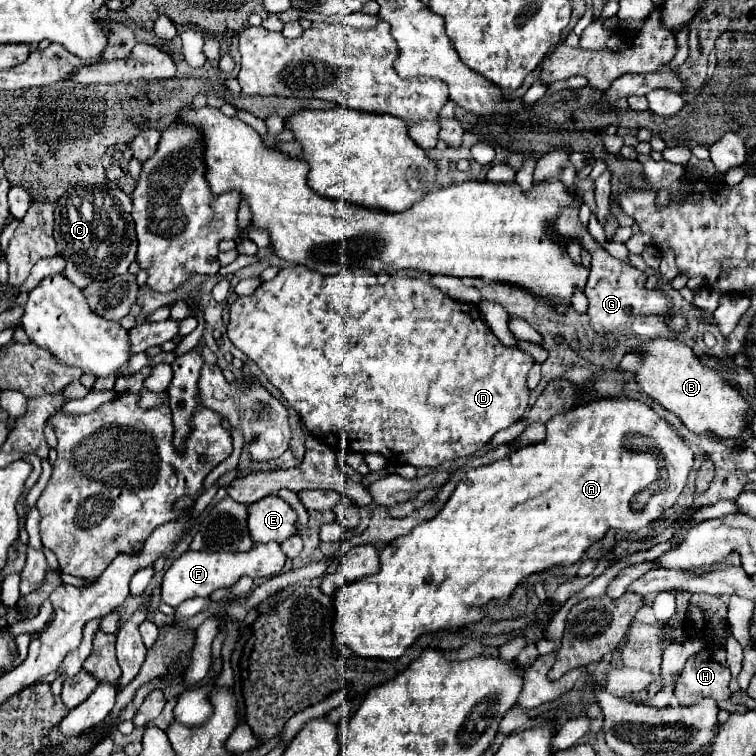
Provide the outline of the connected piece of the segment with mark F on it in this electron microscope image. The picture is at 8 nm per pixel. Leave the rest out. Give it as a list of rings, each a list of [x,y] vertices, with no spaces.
[[[266,543],[252,547],[246,553],[204,553],[204,551],[186,551],[182,557],[174,559],[162,579],[162,601],[170,607],[178,607],[186,599],[208,597],[216,589],[234,585],[242,575],[252,579],[268,579],[282,571],[286,555],[280,551],[278,543]]]

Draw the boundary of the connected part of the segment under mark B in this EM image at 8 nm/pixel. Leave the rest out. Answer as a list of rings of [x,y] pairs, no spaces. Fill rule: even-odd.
[[[652,339],[638,351],[646,353],[642,367],[636,371],[636,381],[642,391],[672,411],[690,431],[714,433],[720,439],[738,439],[748,429],[750,403],[736,385],[730,385],[716,369],[710,369],[700,359],[684,359],[684,343],[676,339]]]

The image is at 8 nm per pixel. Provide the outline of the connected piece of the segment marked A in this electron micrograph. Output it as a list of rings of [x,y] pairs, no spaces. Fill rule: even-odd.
[[[598,399],[598,401],[590,401],[590,403],[582,403],[576,405],[570,411],[564,411],[554,415],[548,423],[546,423],[546,439],[542,443],[534,443],[534,445],[526,445],[520,449],[514,449],[506,459],[502,461],[494,461],[490,465],[478,467],[478,469],[470,469],[462,481],[458,483],[458,487],[454,489],[454,493],[450,495],[448,503],[442,507],[442,511],[430,519],[424,521],[420,525],[416,525],[408,535],[394,539],[390,545],[386,545],[380,551],[380,571],[368,577],[362,577],[354,583],[348,583],[342,586],[338,591],[338,595],[334,595],[334,608],[336,613],[336,643],[348,647],[352,653],[360,655],[360,657],[382,657],[382,659],[398,659],[404,653],[404,647],[410,647],[420,635],[424,633],[432,633],[438,629],[460,629],[468,623],[476,623],[482,619],[484,613],[474,613],[472,609],[482,609],[490,599],[506,599],[514,587],[518,583],[522,583],[528,575],[532,573],[540,573],[544,569],[550,569],[554,565],[570,565],[576,563],[584,551],[598,539],[602,539],[606,535],[608,529],[622,529],[626,533],[636,533],[642,527],[646,527],[650,521],[660,519],[660,515],[672,507],[688,479],[688,473],[692,469],[694,463],[694,455],[692,449],[684,445],[684,441],[672,431],[672,427],[660,419],[656,415],[656,411],[652,407],[648,407],[642,401],[634,401],[634,399]]]

